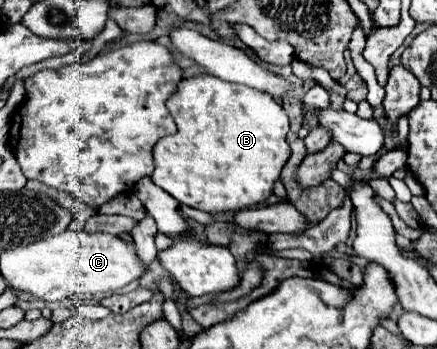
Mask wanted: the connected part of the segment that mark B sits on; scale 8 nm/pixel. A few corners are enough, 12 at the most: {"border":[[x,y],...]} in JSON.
{"border":[[181,79],[151,179],[181,205],[247,209],[289,159],[271,95]]}

